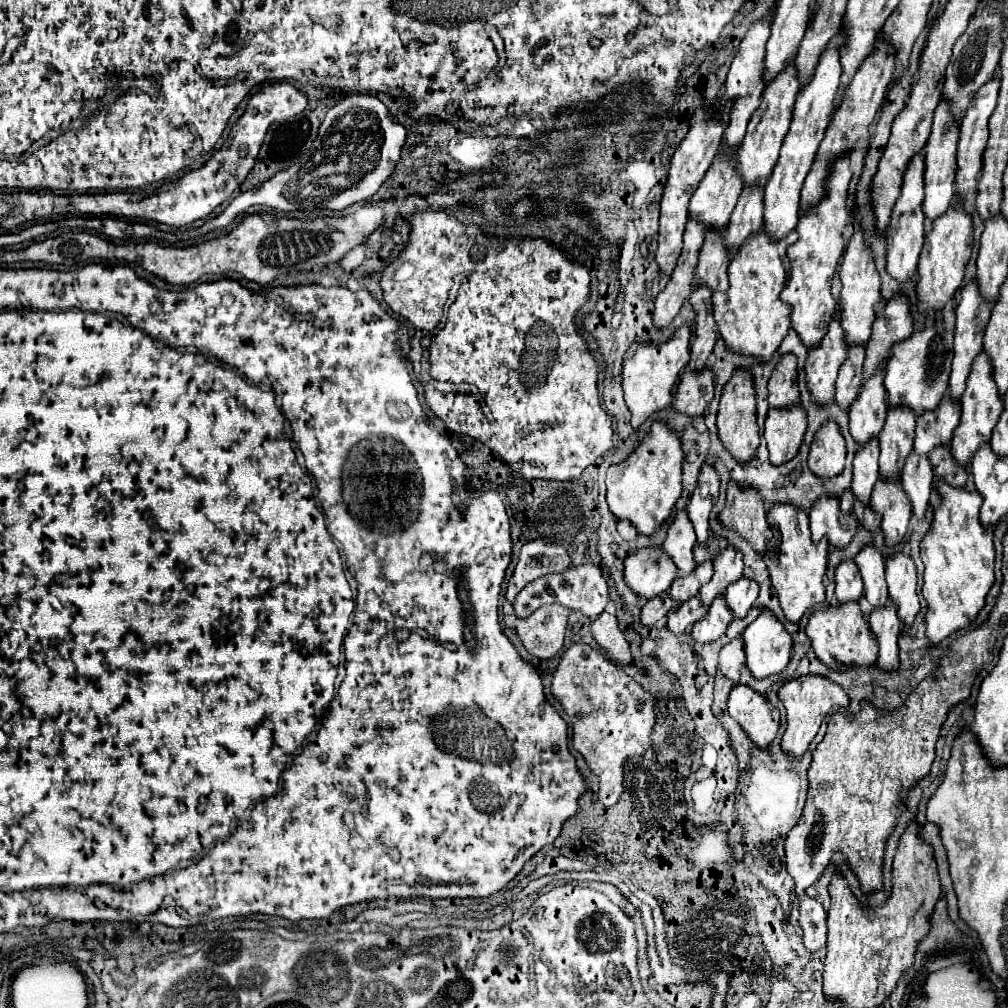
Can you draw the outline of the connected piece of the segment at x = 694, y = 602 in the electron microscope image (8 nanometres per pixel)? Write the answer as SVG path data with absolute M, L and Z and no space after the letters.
M690 598L682 606L678 606L678 610L668 614L666 626L670 628L672 634L684 634L690 626L694 626L694 622L700 622L704 616L706 616L706 608L700 606L700 600Z

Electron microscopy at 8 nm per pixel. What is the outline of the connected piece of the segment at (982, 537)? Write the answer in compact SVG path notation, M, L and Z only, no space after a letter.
M938 482L942 504L934 510L934 522L924 536L920 550L924 562L922 596L928 604L926 638L938 646L952 632L966 628L970 618L976 618L986 606L986 594L994 584L994 544L992 532L984 532L978 520L982 496L964 488L952 488Z

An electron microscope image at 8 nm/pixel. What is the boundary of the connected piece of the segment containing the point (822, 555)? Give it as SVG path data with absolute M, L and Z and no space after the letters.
M776 504L774 510L768 512L768 522L772 528L776 528L782 536L780 542L780 556L778 562L766 560L772 586L776 588L780 608L784 610L784 616L798 624L800 618L810 610L818 608L824 602L824 572L826 572L826 556L828 556L828 542L822 540L820 544L812 544L810 540L810 528L808 528L808 514L802 510L796 510L790 504Z

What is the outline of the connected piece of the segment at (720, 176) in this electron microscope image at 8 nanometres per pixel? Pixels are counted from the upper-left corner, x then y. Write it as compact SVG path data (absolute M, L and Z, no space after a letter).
M732 156L730 160L722 160L716 158L714 164L708 168L706 176L702 178L700 186L696 188L692 200L690 200L690 208L688 208L688 220L700 222L706 226L706 230L714 228L716 232L724 232L728 222L730 222L730 214L738 202L738 196L742 192L742 180L738 178L738 174L734 172L734 164L736 164L736 156Z

